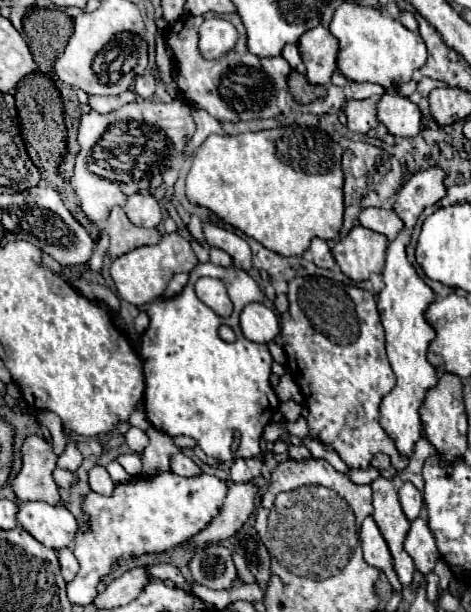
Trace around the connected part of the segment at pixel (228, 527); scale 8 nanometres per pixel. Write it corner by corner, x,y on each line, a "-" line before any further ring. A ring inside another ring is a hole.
254,483
230,485
222,513
202,533
198,533
194,539
190,539
190,543
194,547
202,547
206,543
218,543
218,541
234,535
252,515
254,503
256,503
256,493
258,493
258,487

